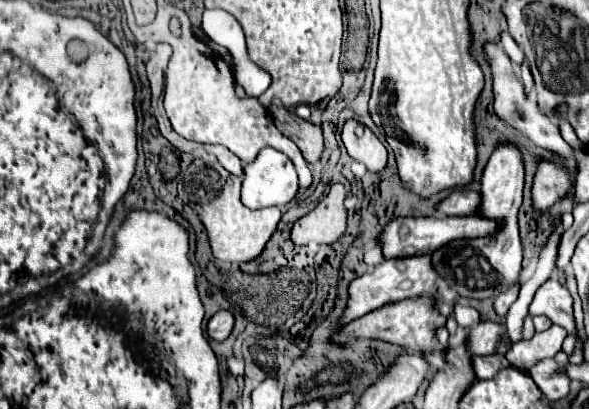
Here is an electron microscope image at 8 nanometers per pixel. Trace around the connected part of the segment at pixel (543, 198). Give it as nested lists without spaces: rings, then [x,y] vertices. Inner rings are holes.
[[[539,163],[531,191],[535,209],[547,209],[555,201],[559,201],[567,193],[571,181],[573,177],[565,167],[557,167],[553,163]]]

